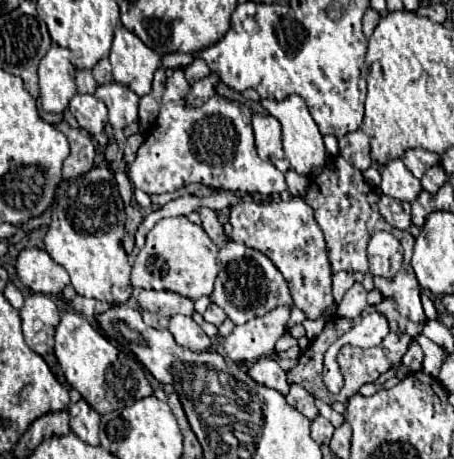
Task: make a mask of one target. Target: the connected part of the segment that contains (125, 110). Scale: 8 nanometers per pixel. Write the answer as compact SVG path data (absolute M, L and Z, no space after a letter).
M119 82L103 84L95 90L95 98L105 102L109 110L109 124L115 130L123 130L125 126L137 120L139 96L131 92L131 88L127 88L125 84L119 84Z

